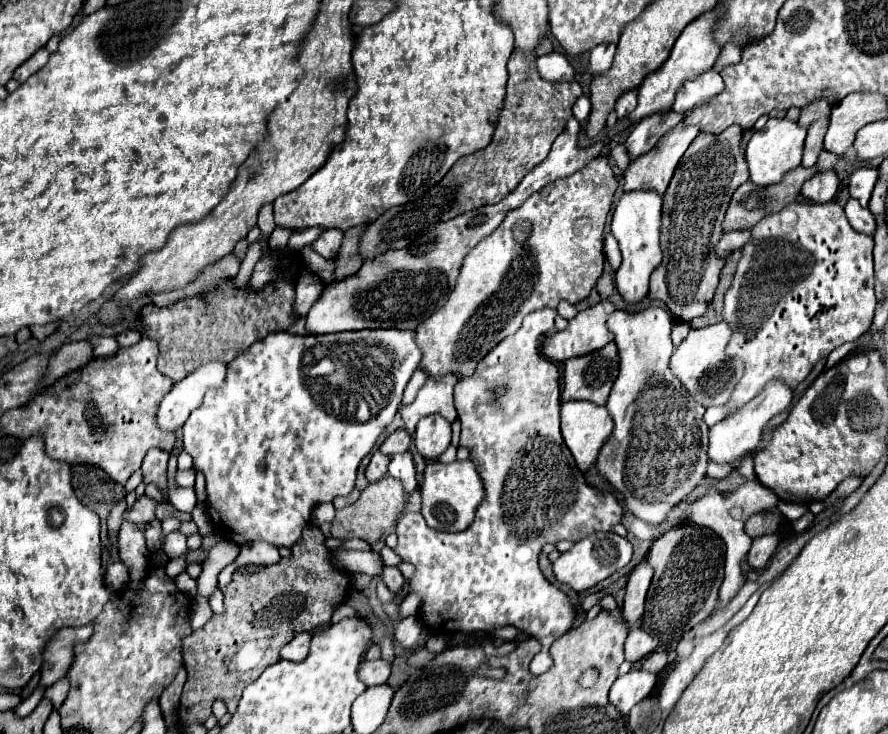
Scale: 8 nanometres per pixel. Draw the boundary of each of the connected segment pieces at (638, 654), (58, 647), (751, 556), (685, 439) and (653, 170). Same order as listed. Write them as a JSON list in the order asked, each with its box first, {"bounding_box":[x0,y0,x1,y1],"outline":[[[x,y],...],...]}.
[{"bounding_box":[624,628,658,662],"outline":[[[630,628],[628,638],[624,642],[624,654],[628,662],[638,662],[650,656],[658,648],[658,640],[644,632],[642,628]]]},{"bounding_box":[40,624,92,688],"outline":[[[92,624],[82,626],[82,628],[62,628],[58,630],[50,642],[46,644],[42,652],[42,676],[40,676],[40,686],[48,688],[54,682],[62,680],[68,674],[68,668],[72,664],[74,656],[74,642],[86,642],[92,634]]]},{"bounding_box":[748,534,780,570],"outline":[[[766,534],[766,536],[754,538],[752,548],[748,552],[748,564],[752,568],[756,568],[756,570],[762,570],[768,564],[770,556],[774,554],[778,542],[780,542],[780,536],[778,534]]]},{"bounding_box":[596,306,710,524],"outline":[[[652,306],[638,314],[616,310],[608,320],[608,330],[618,344],[620,376],[606,404],[614,420],[614,432],[600,450],[596,466],[624,494],[634,516],[658,524],[706,476],[710,460],[706,454],[706,408],[692,400],[682,382],[670,372],[672,322],[664,308]]]},{"bounding_box":[624,124,698,194],"outline":[[[678,124],[650,152],[632,160],[624,172],[624,192],[654,190],[664,194],[682,154],[698,136],[696,126]]]}]

